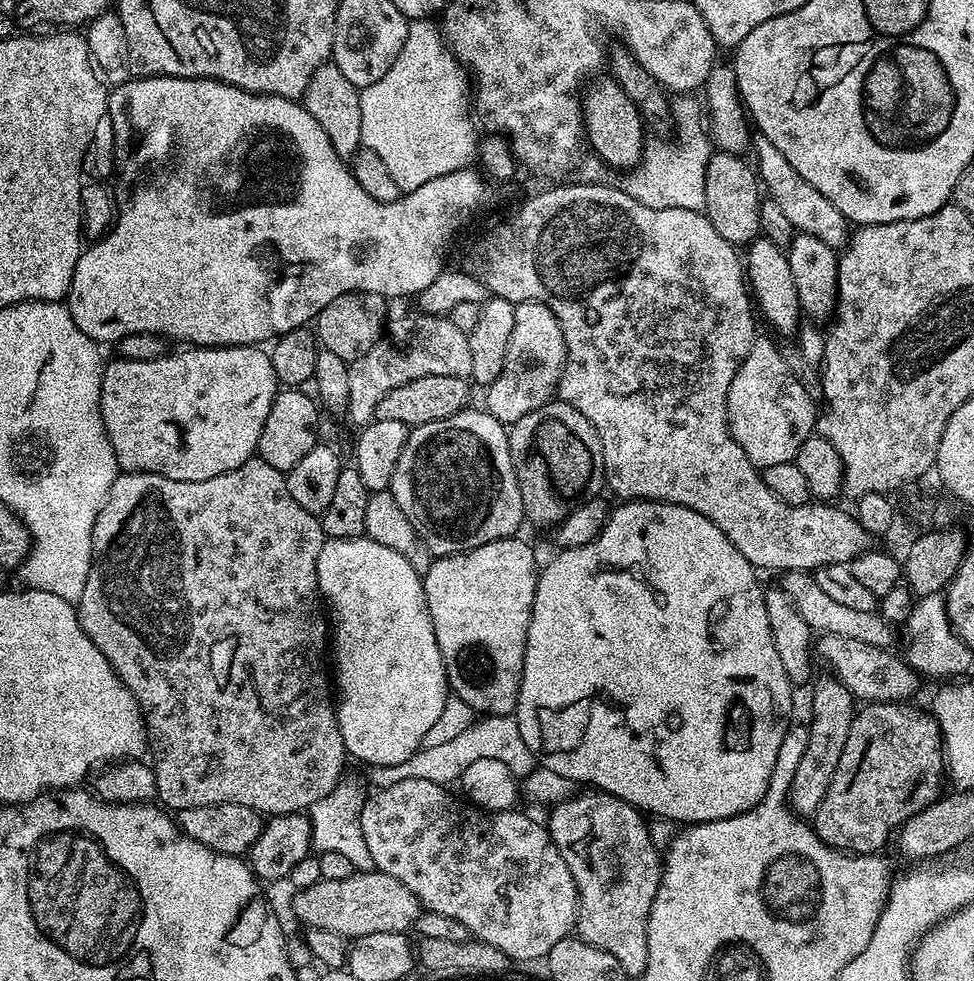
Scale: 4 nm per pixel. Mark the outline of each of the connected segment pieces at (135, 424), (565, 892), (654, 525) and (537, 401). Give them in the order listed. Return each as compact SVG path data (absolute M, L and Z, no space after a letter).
M221 346L218 348L189 347L188 352L176 352L159 356L150 362L134 362L116 358L116 361L105 363L104 377L100 387L100 413L104 429L108 432L116 455L116 461L124 472L149 472L162 474L166 478L174 478L182 482L202 482L206 478L214 478L218 474L226 474L257 455L258 438L262 438L262 426L266 426L266 414L270 414L270 406L278 391L278 381L274 374L271 355L260 346Z
M402 778L402 782L394 782L394 786L373 791L362 806L360 821L362 822L362 835L366 837L366 846L370 849L370 856L374 858L374 869L378 872L390 874L390 878L398 878L414 898L429 912L446 914L446 918L454 918L466 926L469 937L486 942L490 946L498 946L502 954L508 956L509 961L540 960L543 961L556 943L562 938L573 935L576 926L576 915L580 912L580 899L574 882L574 874L570 874L570 866L566 866L566 858L558 854L558 846L552 840L547 827L540 824L532 816L527 816L521 810L510 812L486 812L463 799L455 800L449 789L438 782L425 782L422 778Z
M626 500L626 501L623 501L623 502L620 502L620 503L617 503L617 505L618 505L618 506L617 506L617 508L615 508L615 507L613 507L613 508L612 508L612 509L611 509L611 511L609 511L609 513L608 513L608 521L607 521L607 522L606 522L606 523L605 523L605 524L604 524L604 525L603 525L603 526L602 526L602 530L601 530L601 531L600 531L600 532L599 532L599 534L597 534L597 535L596 535L596 537L595 537L595 538L594 538L594 539L593 539L593 540L591 540L591 541L590 541L590 542L586 542L586 546L578 546L578 547L577 547L577 548L566 548L566 549L563 549L563 550L560 550L560 551L557 551L557 552L556 552L556 553L555 553L555 554L556 554L556 555L557 555L557 556L556 556L556 557L554 557L554 558L553 558L553 560L552 560L552 561L550 561L550 562L549 562L549 564L548 564L548 565L546 565L546 566L545 566L545 568L544 568L544 565L543 565L543 568L542 568L542 571L541 571L541 572L540 572L540 573L539 573L539 576L538 576L538 579L537 579L537 582L536 582L536 593L535 593L535 594L534 594L534 602L533 602L533 603L532 603L532 621L531 621L531 622L530 622L530 626L529 626L529 627L528 627L528 633L527 633L527 634L526 634L526 654L525 654L525 655L524 655L524 665L523 665L523 666L522 666L522 682L521 682L521 683L520 683L520 689L519 689L519 690L518 690L518 702L517 702L517 703L516 703L516 710L515 710L515 713L514 713L514 715L515 715L515 717L516 717L516 721L517 721L517 722L518 722L518 730L522 730L522 742L526 742L526 746L530 746L530 754L534 754L534 758L535 758L535 759L536 759L536 762L537 762L537 765L539 765L539 766L542 766L542 767L546 767L546 769L547 769L547 770L554 770L554 772L555 772L555 773L557 773L557 774L562 774L562 776L563 776L563 778L568 778L568 779L572 779L572 780L573 780L573 781L574 781L574 782L575 782L575 784L577 784L577 786L591 786L591 787L592 787L592 788L593 788L593 789L596 789L596 790L599 790L599 791L602 791L602 792L608 792L608 793L610 793L610 795L612 795L612 796L616 796L616 797L618 797L618 799L620 799L620 800L625 800L625 802L626 802L626 803L628 803L628 804L632 804L632 805L633 805L633 806L635 806L635 807L636 807L636 808L638 808L638 809L640 809L640 811L641 811L641 813L644 813L644 814L647 814L647 815L648 815L648 816L649 816L649 817L652 817L652 818L659 818L659 819L660 819L660 820L661 820L661 821L669 821L669 822L675 822L675 823L676 823L676 824L677 824L677 822L678 822L678 823L680 823L680 826L691 826L691 825L694 825L694 824L705 824L705 823L706 823L706 822L714 822L714 821L715 821L715 820L721 820L721 819L722 819L722 818L730 818L730 817L731 817L731 816L737 816L737 815L738 815L738 814L742 814L742 813L743 813L743 812L749 812L749 811L750 811L750 809L752 809L752 808L753 808L753 807L754 807L754 805L756 805L756 803L758 803L758 801L759 801L759 800L760 800L760 799L762 799L762 798L763 798L763 797L764 797L764 795L765 795L765 794L766 794L766 790L767 790L767 789L768 789L768 783L769 783L769 782L770 782L770 774L774 774L774 762L778 762L778 746L782 746L782 738L783 738L783 737L784 737L784 735L785 735L785 734L786 734L786 730L787 730L787 729L788 729L788 726L789 726L789 723L790 723L790 717L788 717L788 715L790 715L790 714L791 714L791 712L792 712L792 688L794 688L794 684L793 684L793 681L791 681L791 680L789 680L789 679L788 679L788 675L787 675L787 674L786 674L786 670L782 670L782 658L778 658L778 650L774 650L774 638L773 638L773 637L772 637L772 635L771 635L771 634L770 634L770 618L766 618L766 602L765 602L765 601L764 601L764 593L765 593L765 591L766 591L766 588L765 588L765 585L763 585L763 586L762 586L762 585L760 585L760 580L759 580L759 578L758 578L758 577L756 577L756 576L759 576L759 575L758 575L758 572L757 572L757 569L755 569L755 568L753 568L753 567L752 567L752 564L751 564L751 563L750 563L750 562L749 562L749 560L747 560L747 559L746 559L746 558L742 558L742 554L741 554L741 552L739 552L739 550L738 550L738 546L734 546L734 542L730 542L730 538L726 538L726 534L722 534L722 530L718 530L718 526L714 526L714 522L710 522L710 518L702 518L702 514L698 514L698 510L690 510L690 509L689 509L689 508L687 508L687 507L686 507L686 506L682 506L682 505L681 505L681 504L667 504L667 503L666 503L666 502L662 502L662 501L661 501L661 500Z
M522 300L512 310L510 342L506 342L502 370L496 381L486 388L486 410L505 426L518 422L518 418L530 414L530 410L538 410L553 399L557 380L563 374L566 362L567 346L556 314L548 308L547 303Z

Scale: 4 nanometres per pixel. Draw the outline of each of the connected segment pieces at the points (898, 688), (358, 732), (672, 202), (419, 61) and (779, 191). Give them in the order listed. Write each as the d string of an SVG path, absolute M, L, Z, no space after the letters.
M824 634L815 641L814 652L817 657L820 656L828 663L827 671L835 676L837 680L842 681L853 697L860 702L873 701L891 701L904 702L916 692L916 680L918 673L907 663L904 658L895 656L895 651L885 650L878 646L870 646L870 642L858 642L858 638L842 638L838 634Z
M367 538L325 539L322 554L318 554L318 586L321 597L330 605L330 648L333 653L336 651L336 664L334 660L334 688L338 693L336 717L338 726L342 730L342 742L346 746L349 757L353 761L361 760L364 766L394 766L398 762L406 762L406 758L410 758L423 745L430 726L434 726L434 721L438 719L442 706L446 706L446 698L450 694L444 659L438 650L434 626L426 606L424 581L416 573L414 566L410 566L410 562L406 562L406 558L402 558L402 554L390 550L390 546L382 546L382 542L374 542Z
M680 94L671 101L672 119L671 123L676 124L676 144L667 144L664 140L656 140L647 145L643 157L635 168L627 173L628 176L622 181L622 187L630 198L642 202L642 206L651 208L677 208L678 210L694 210L703 212L706 206L706 166L714 151L710 143L709 133L706 131L705 121L700 121L700 110L702 114L701 101L692 94Z
M431 19L414 20L409 23L406 42L402 44L402 50L398 52L398 58L394 58L394 66L390 66L390 70L386 70L386 74L382 74L382 78L378 78L378 82L360 89L360 101L362 102L362 138L360 143L363 147L374 150L374 154L378 154L378 158L382 158L382 162L390 169L390 175L393 176L394 182L398 182L401 193L418 190L418 186L426 186L426 182L431 182L434 178L442 178L442 174L450 174L454 170L467 168L477 159L478 135L476 136L476 132L478 133L478 124L474 119L474 88L470 83L470 73L456 59L456 55L446 47L439 27Z
M757 135L754 148L755 146L754 167L763 191L783 209L783 213L787 215L787 220L795 231L814 234L816 238L822 238L826 246L837 250L843 249L850 235L850 222L841 214L838 206L834 206L830 198L822 198L822 194L818 194L818 190L814 190L814 186L810 186L810 182L806 182L806 178L802 178L802 174L798 174L798 170L794 170L790 162L786 162L782 150L778 150L778 146L770 142L770 138Z

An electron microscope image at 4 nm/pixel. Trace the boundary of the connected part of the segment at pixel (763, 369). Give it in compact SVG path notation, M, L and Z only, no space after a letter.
M760 334L753 340L750 354L746 354L726 394L726 414L732 437L746 450L746 458L761 470L778 466L778 462L795 461L798 446L818 428L817 404L810 400L790 372L781 345L776 345L777 341L768 336Z

